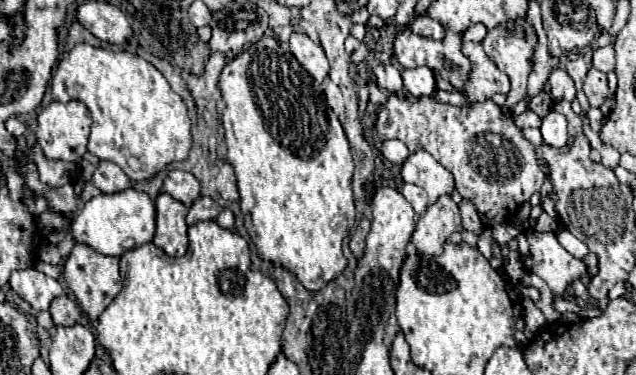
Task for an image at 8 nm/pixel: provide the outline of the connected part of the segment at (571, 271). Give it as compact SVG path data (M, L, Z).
M522 231L518 235L518 253L520 253L520 259L524 263L524 269L528 273L536 273L540 279L544 279L550 287L550 291L554 295L562 295L566 291L566 287L580 279L584 273L590 273L590 275L596 275L598 271L598 257L594 253L588 253L584 259L576 259L572 257L556 239L556 235L552 231L546 231L546 233L540 233L540 231Z

